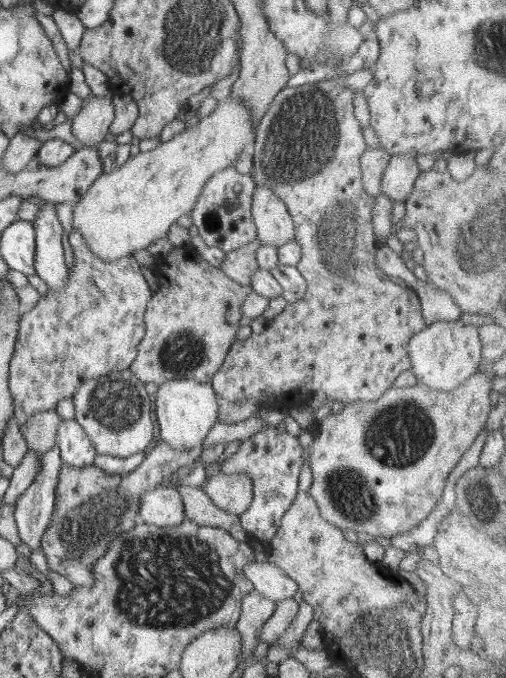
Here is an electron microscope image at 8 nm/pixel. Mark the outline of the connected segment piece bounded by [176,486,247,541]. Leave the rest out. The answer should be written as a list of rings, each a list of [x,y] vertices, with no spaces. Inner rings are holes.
[[[178,486],[186,519],[199,525],[208,525],[227,530],[236,540],[246,540],[247,532],[242,528],[239,515],[216,507],[202,487]]]

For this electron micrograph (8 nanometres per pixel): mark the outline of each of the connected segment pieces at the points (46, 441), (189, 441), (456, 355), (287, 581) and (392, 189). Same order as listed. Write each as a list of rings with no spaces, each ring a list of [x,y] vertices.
[[[56,409],[34,413],[19,426],[27,448],[37,454],[44,454],[56,446],[56,432],[62,420]]]
[[[184,378],[166,381],[159,385],[156,392],[156,422],[160,427],[160,439],[177,450],[191,450],[202,447],[206,435],[217,423],[217,394],[211,383],[198,382],[196,379]]]
[[[438,321],[427,325],[417,332],[409,342],[408,356],[419,382],[427,387],[442,391],[451,391],[468,380],[477,372],[482,359],[478,326],[458,321]]]
[[[256,562],[244,568],[244,576],[253,584],[254,590],[275,603],[294,598],[298,590],[296,581],[274,564]]]
[[[391,153],[381,180],[381,194],[393,201],[406,201],[420,173],[418,163],[412,153]]]

